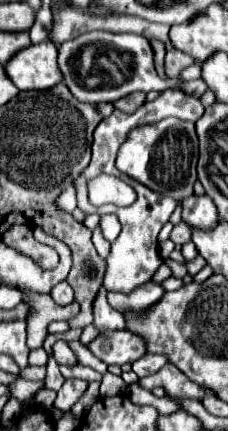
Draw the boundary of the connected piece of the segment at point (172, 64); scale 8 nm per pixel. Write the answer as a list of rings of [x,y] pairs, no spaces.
[[[171,41],[165,43],[167,47],[167,57],[165,57],[165,73],[167,77],[177,77],[185,67],[193,65],[193,57],[189,57],[187,53],[181,53],[179,49],[173,49]]]

